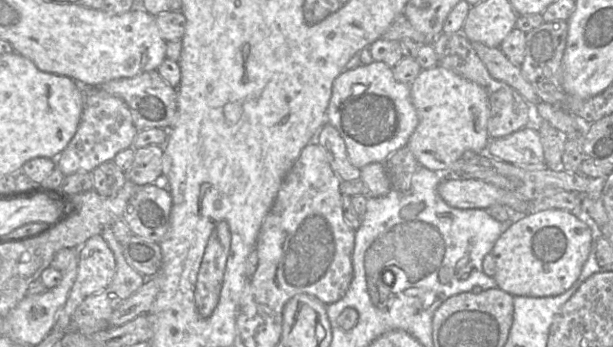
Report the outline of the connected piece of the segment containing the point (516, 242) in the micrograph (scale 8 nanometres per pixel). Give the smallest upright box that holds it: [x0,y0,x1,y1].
[491,211,594,297]

